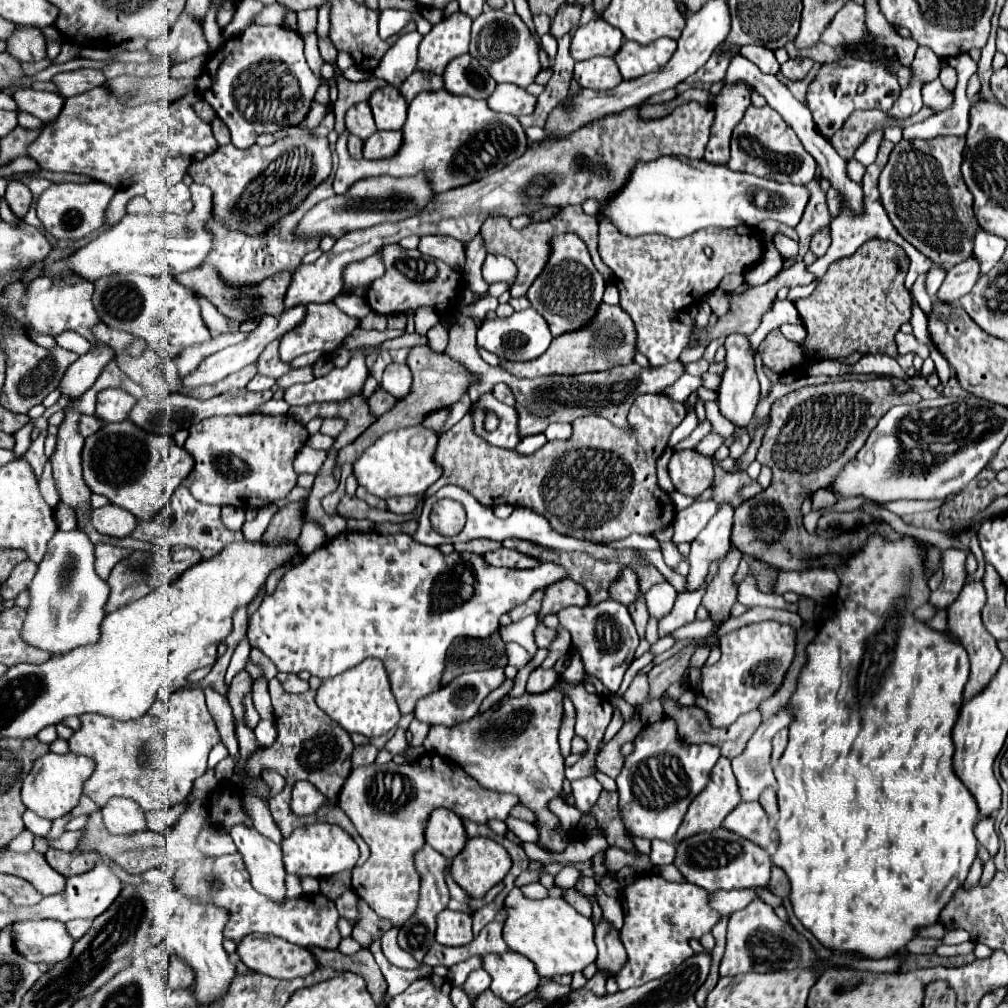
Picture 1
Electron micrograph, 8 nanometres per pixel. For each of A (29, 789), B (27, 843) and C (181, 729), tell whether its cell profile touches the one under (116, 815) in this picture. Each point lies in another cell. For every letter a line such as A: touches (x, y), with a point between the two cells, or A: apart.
A: apart
B: apart
C: touches (125, 797)

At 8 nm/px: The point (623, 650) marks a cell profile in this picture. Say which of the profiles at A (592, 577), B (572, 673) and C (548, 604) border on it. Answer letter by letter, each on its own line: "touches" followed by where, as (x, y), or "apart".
A: touches (597, 603)
B: touches (580, 657)
C: touches (572, 605)

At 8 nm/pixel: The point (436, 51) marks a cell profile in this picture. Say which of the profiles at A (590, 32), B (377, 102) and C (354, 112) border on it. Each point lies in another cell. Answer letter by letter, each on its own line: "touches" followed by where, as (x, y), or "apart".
A: apart
B: apart
C: apart

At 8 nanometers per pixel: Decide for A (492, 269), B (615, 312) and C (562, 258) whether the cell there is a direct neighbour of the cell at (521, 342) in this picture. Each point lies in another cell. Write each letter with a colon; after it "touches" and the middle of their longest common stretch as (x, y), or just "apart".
A: apart
B: touches (529, 359)
C: touches (544, 319)

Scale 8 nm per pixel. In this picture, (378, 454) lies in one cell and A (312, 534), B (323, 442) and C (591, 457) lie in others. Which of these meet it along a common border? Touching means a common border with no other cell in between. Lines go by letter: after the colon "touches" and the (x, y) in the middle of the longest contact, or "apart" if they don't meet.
A: apart
B: apart
C: touches (438, 463)

